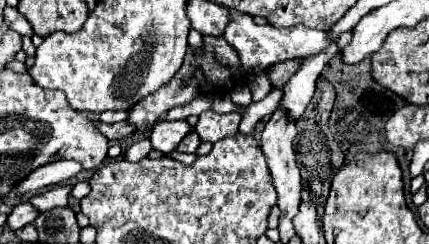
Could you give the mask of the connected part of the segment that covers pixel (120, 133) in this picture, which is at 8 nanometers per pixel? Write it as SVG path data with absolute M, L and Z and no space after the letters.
M95 121L95 125L99 127L99 131L109 141L119 141L119 139L125 139L127 135L133 135L135 133L135 127L129 121L121 121L121 123L115 123L115 125L105 125L101 121Z

